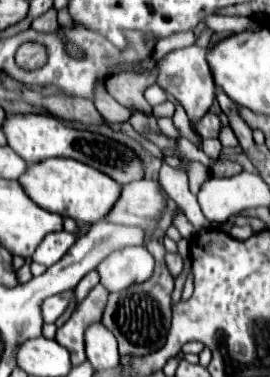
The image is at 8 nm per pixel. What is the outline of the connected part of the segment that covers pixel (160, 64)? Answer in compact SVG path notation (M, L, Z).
M188 46L188 48L172 50L162 60L156 62L156 70L158 70L156 84L162 90L166 90L168 94L172 94L176 102L182 104L182 108L188 114L190 126L194 130L196 124L208 114L208 110L210 110L212 102L214 102L214 90L216 90L210 68L208 68L208 62L206 62L206 48Z

